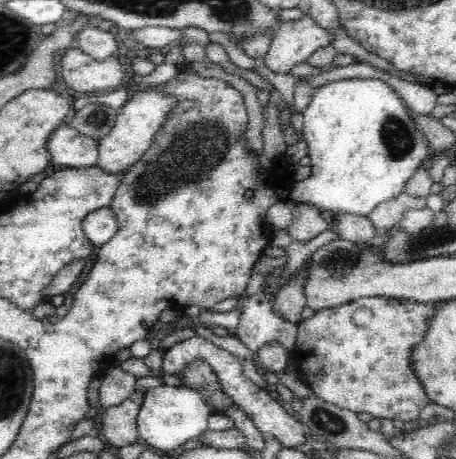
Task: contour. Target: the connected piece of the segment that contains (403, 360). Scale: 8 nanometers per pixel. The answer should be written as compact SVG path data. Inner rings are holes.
M369 297L369 298L360 298L359 300L354 300L349 304L339 305L338 307L333 308L324 308L320 310L312 316L312 318L308 318L306 320L300 320L297 325L297 335L295 350L292 353L293 359L291 362L295 363L297 367L297 374L301 377L302 382L307 385L312 392L314 392L315 396L319 399L322 399L324 402L328 402L330 404L334 404L343 408L344 410L350 409L352 412L368 412L368 414L372 414L374 418L386 418L386 420L394 420L400 419L403 422L408 422L409 420L418 419L418 415L422 412L424 406L427 405L427 396L424 394L422 390L422 384L418 383L414 374L411 374L409 360L410 348L412 345L421 340L421 336L425 331L425 321L428 317L432 316L432 312L434 312L434 304L430 303L418 303L412 300L404 300L404 299L386 299L385 297ZM358 308L368 308L370 312L372 312L372 318L370 318L370 322L366 322L364 326L357 326L354 324L352 320L352 316L354 316L354 312L358 310Z

